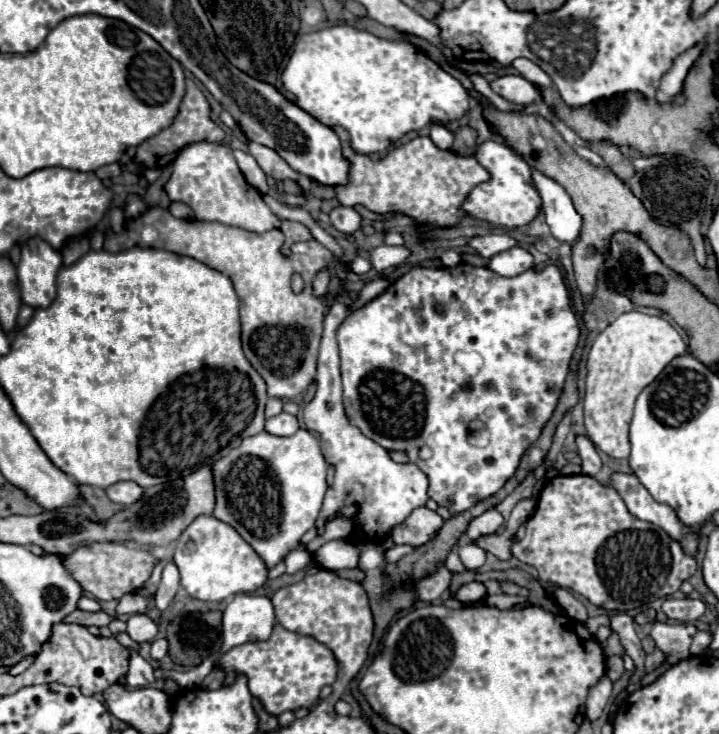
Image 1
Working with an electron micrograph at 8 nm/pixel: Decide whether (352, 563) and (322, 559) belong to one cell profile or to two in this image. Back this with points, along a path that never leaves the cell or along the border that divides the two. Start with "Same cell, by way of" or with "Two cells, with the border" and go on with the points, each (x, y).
Same cell, by way of (337, 560)

